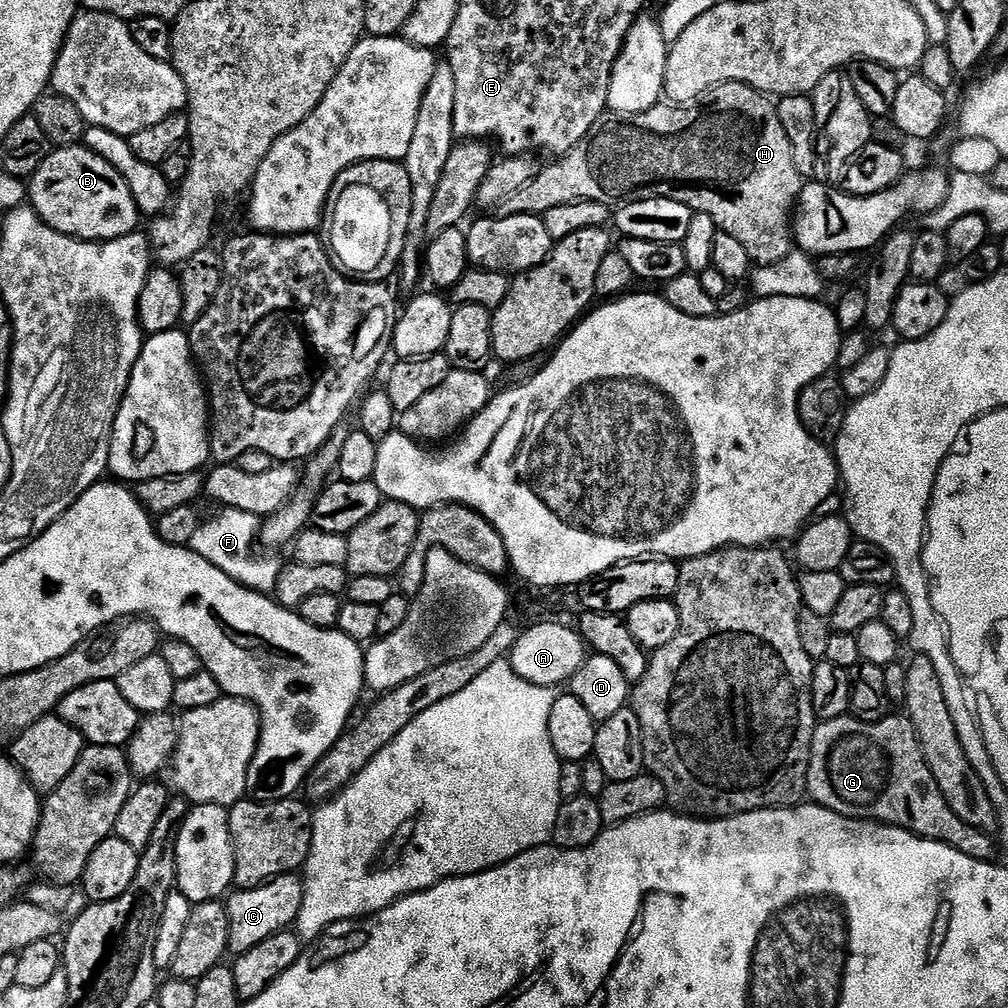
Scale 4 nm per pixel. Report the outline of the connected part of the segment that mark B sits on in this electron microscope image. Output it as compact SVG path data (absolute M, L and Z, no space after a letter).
M84 145L53 149L30 178L28 200L46 225L84 241L108 241L135 231L140 211L116 168Z

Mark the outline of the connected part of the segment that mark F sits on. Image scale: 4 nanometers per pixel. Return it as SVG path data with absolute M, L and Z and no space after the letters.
M224 508L213 520L205 519L201 523L198 534L194 534L190 547L193 552L206 558L206 562L218 566L218 570L222 570L222 574L226 574L234 582L255 592L272 594L276 591L276 583L282 564L281 561L278 562L272 557L275 555L259 556L256 553L261 527L261 517L246 514L246 510Z

